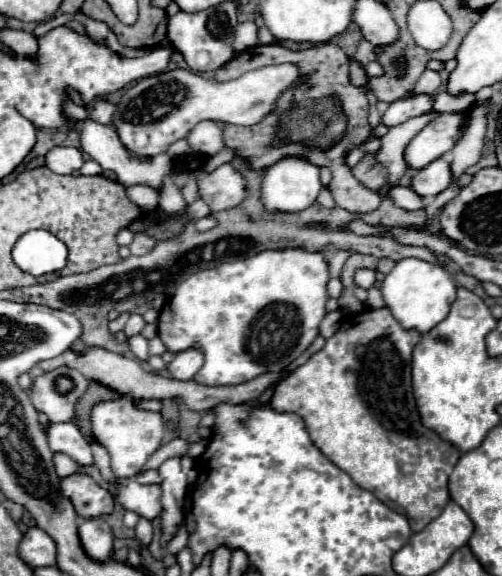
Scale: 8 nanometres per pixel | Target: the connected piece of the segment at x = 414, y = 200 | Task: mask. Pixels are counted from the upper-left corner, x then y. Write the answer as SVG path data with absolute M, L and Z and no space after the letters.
M396 186L396 188L390 190L388 198L392 198L400 208L406 208L406 210L420 210L420 208L424 208L422 198L412 188Z

